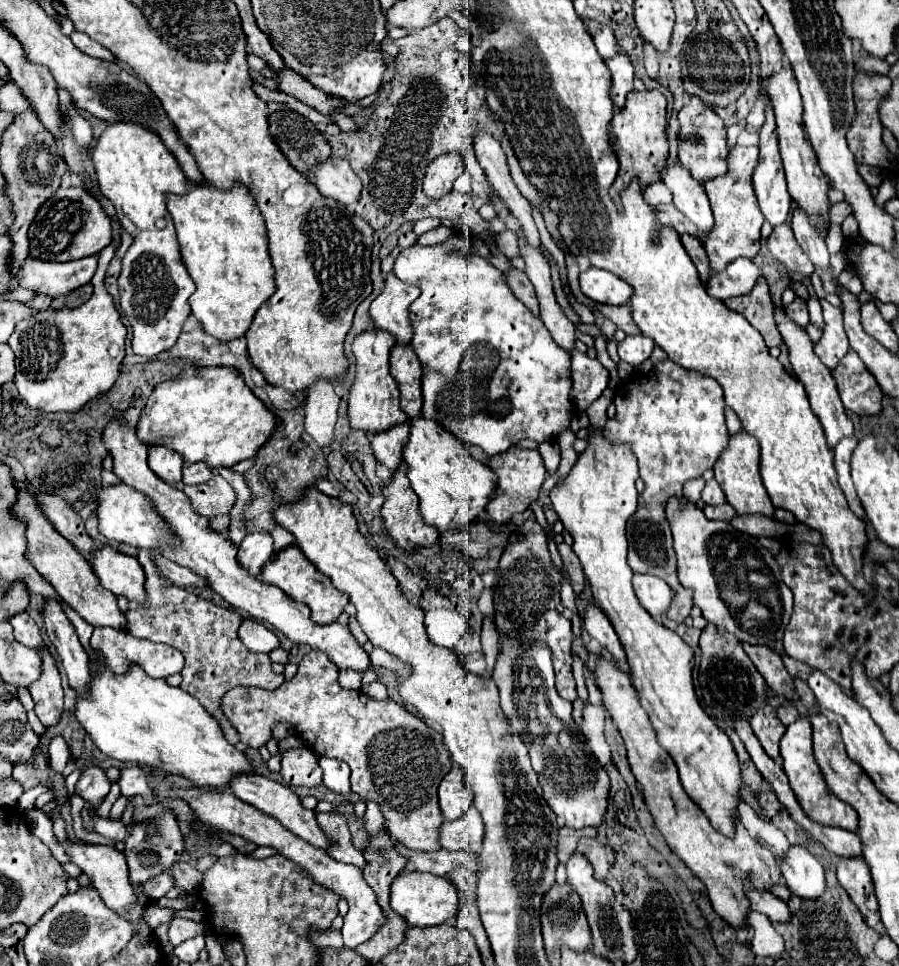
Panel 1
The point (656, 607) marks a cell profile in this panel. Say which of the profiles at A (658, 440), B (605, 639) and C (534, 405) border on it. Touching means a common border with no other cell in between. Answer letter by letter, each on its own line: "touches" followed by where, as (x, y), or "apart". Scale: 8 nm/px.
A: touches (667, 585)
B: apart
C: apart

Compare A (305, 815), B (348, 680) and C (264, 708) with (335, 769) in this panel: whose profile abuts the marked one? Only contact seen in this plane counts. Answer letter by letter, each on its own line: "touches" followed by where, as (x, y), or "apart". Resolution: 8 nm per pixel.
A: apart
B: apart
C: touches (345, 763)

